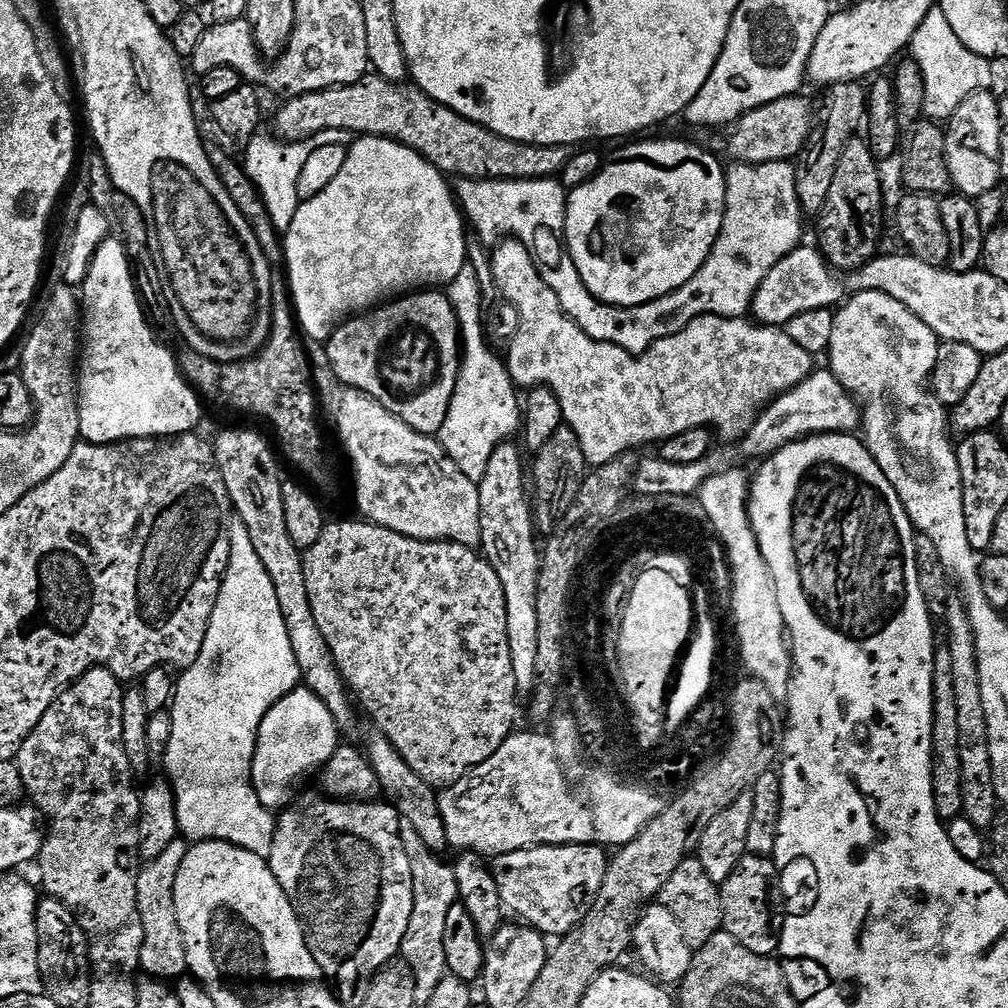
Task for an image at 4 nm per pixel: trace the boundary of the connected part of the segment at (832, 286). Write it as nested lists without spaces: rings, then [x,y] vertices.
[[[802,244],[784,256],[760,284],[752,300],[751,313],[757,323],[783,327],[791,318],[808,310],[837,307],[845,299],[839,278],[842,279],[817,247]]]

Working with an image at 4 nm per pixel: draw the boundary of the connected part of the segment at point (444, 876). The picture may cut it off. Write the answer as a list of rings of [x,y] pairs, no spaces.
[[[407,822],[401,823],[400,837],[402,846],[406,846],[406,854],[410,858],[412,881],[414,882],[414,914],[410,914],[410,926],[406,930],[406,938],[400,947],[403,963],[408,964],[414,974],[416,983],[416,1003],[427,1006],[434,990],[438,990],[438,982],[449,975],[446,962],[446,914],[458,902],[460,891],[456,881],[456,870],[451,863],[443,864],[437,853],[431,852],[426,842],[418,836],[418,830]]]

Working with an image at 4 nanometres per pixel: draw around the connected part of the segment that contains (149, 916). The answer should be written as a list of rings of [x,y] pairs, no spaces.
[[[183,838],[170,842],[170,846],[166,846],[166,850],[158,854],[158,858],[147,861],[139,869],[136,878],[138,914],[142,918],[142,934],[144,935],[140,951],[140,967],[145,973],[148,971],[152,975],[149,977],[160,982],[179,981],[188,972],[186,942],[174,906],[174,882],[178,878],[178,870],[186,858],[189,847],[189,841]]]

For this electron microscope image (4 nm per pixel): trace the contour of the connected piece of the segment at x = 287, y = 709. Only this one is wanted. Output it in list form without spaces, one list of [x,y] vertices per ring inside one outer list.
[[[298,686],[290,694],[286,694],[269,710],[260,727],[260,736],[256,739],[256,753],[252,759],[252,784],[256,787],[260,801],[270,810],[283,810],[293,803],[297,795],[296,787],[308,775],[319,773],[337,748],[341,747],[342,737],[330,710],[307,686]]]

